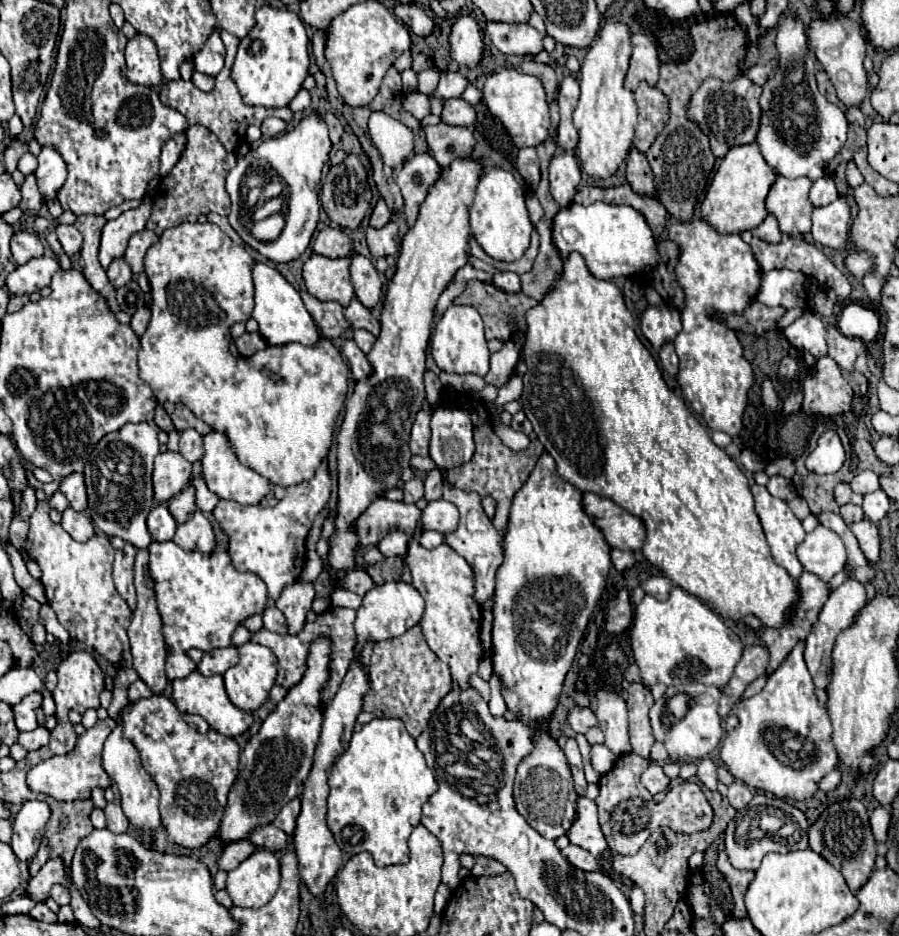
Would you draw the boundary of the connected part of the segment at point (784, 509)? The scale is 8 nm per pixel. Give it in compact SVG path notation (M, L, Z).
M751 485L751 491L775 563L785 567L793 579L799 579L803 575L803 565L797 559L797 547L805 539L801 521L783 499L773 497L765 487Z

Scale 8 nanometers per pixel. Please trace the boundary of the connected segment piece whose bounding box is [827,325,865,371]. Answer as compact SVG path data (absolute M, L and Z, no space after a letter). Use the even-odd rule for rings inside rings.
M833 325L827 327L827 345L829 345L829 357L833 357L837 365L847 371L851 371L855 359L865 353L865 345L861 339L845 337Z

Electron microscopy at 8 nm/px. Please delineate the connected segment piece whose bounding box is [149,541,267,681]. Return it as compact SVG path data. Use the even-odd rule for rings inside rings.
M173 541L149 545L149 573L155 581L157 605L163 619L163 635L169 645L167 677L169 681L191 675L193 659L187 655L191 649L213 651L233 645L235 629L245 619L263 613L267 603L267 587L255 573L237 571L229 553L215 545L211 553L185 551Z

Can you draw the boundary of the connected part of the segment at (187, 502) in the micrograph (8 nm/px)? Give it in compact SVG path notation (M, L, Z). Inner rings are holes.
M189 483L181 493L177 493L167 503L167 507L177 523L185 523L187 519L191 519L191 515L195 513L195 487L193 487L193 483Z

